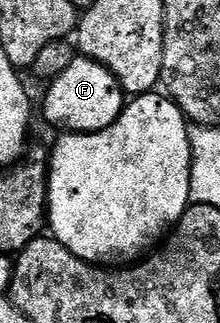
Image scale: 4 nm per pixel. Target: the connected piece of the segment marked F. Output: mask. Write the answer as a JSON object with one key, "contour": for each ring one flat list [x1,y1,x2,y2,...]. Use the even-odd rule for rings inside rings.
{"contour":[[77,58,65,74,50,81,47,97,43,100,43,112,47,120,64,133,100,132,105,130,122,114,125,107,125,93,120,88,115,75,97,62]]}

